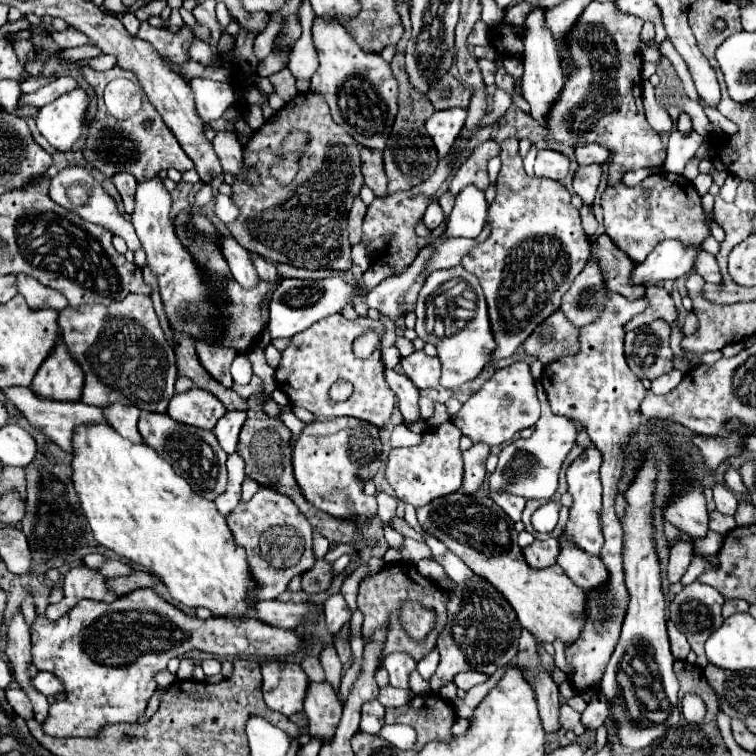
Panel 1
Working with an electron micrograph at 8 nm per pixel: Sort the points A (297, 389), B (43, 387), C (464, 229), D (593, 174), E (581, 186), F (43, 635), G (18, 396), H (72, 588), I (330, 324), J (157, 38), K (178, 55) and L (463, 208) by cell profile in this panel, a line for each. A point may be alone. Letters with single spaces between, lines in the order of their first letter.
A I
B
C L
D E
F
G
H
J K

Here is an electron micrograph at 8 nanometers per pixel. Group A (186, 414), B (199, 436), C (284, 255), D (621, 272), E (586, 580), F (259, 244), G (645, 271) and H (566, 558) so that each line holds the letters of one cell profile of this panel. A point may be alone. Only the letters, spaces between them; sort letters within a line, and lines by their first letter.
A
B
C F
D
E H
G

